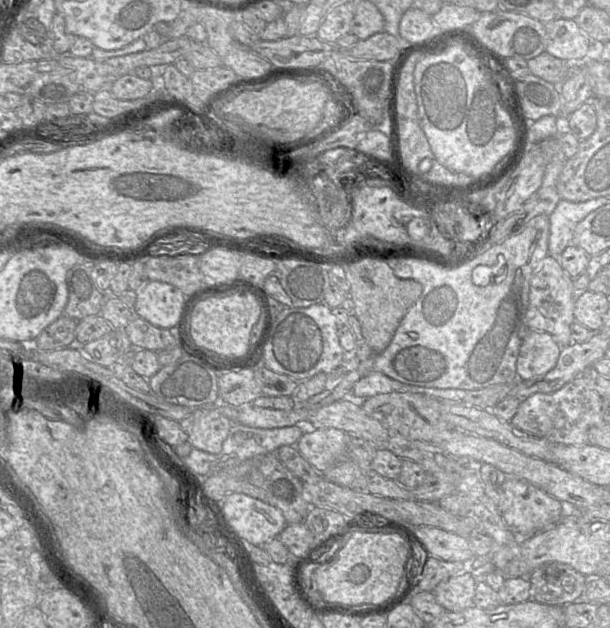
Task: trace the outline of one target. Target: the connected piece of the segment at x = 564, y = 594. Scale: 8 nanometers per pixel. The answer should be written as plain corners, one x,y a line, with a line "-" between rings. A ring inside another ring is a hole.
545,562
527,577
532,587
532,599
550,606
566,606
583,597
588,578
569,565
560,562

